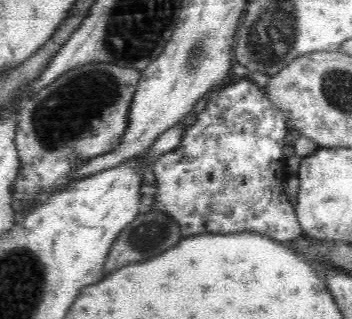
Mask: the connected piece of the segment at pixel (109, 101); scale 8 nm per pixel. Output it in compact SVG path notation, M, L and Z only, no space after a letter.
M90 62L74 68L68 75L58 78L40 90L40 94L28 101L22 101L22 108L16 128L15 143L19 152L20 168L12 187L12 203L16 204L19 214L25 213L47 197L61 181L90 156L98 156L112 151L121 143L124 130L128 126L128 112L132 104L132 96L138 88L141 73L136 69L120 68L118 64Z

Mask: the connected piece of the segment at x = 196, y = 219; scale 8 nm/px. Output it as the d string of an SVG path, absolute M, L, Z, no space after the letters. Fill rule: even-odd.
M242 78L242 80L238 80L238 82L228 85L220 91L211 91L205 97L207 99L206 107L197 114L194 124L184 130L181 143L174 150L165 152L156 162L152 163L151 169L156 175L156 196L154 196L153 200L145 202L142 211L154 209L165 212L165 214L168 214L178 222L184 236L208 233L230 234L248 232L264 234L281 243L296 240L296 238L303 236L303 230L298 222L295 208L292 207L292 204L288 201L288 197L284 194L285 181L287 180L287 177L282 177L282 172L286 168L286 164L284 163L284 146L287 145L286 134L290 130L290 127L286 124L287 117L285 114L273 104L264 89L248 78Z

